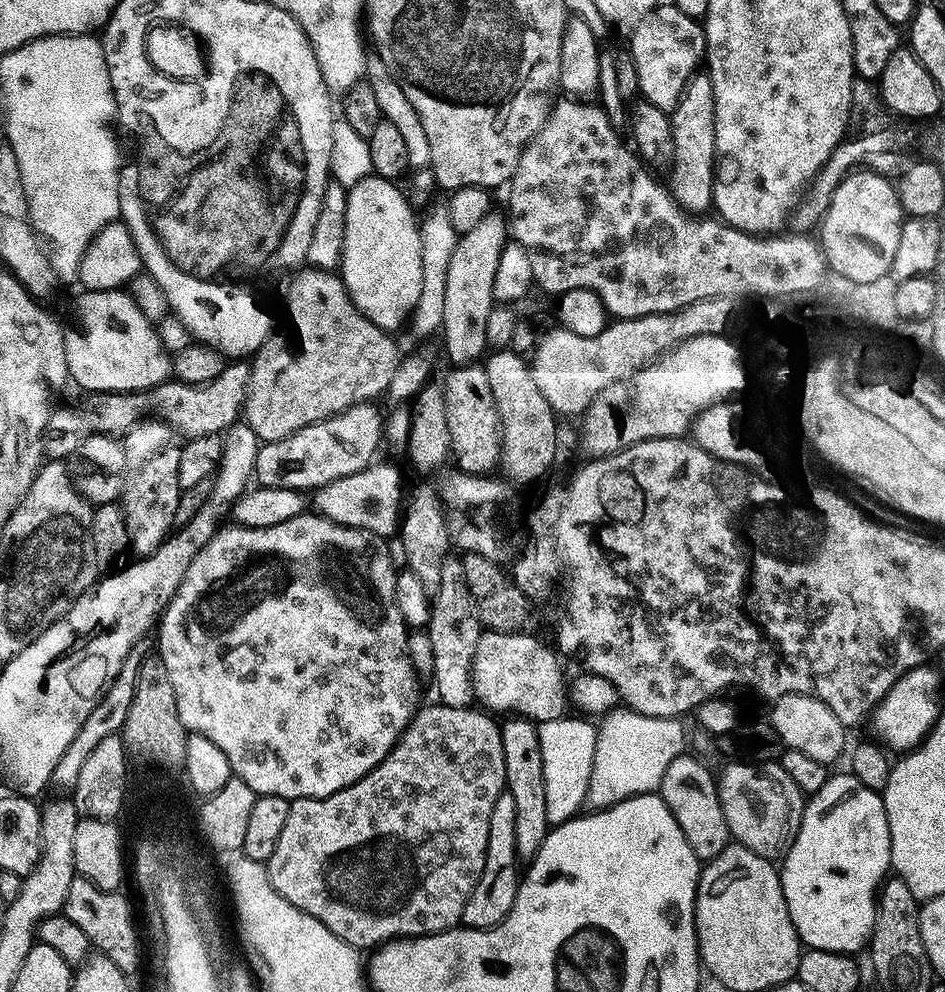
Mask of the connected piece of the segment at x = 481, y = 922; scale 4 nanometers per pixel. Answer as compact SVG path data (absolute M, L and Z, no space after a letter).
M505 790L498 802L494 802L494 814L490 814L490 846L486 850L486 870L482 870L482 878L474 894L470 894L470 902L466 902L463 927L491 930L507 918L510 910L514 910L522 879L522 861L518 852L516 829L517 807L514 798Z

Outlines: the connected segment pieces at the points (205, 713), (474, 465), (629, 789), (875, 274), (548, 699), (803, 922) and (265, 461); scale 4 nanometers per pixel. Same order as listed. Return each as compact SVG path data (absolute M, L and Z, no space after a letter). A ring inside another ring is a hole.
M305 514L294 518L292 521L284 522L281 525L270 526L269 529L243 528L241 526L231 527L225 527L223 530L220 530L210 544L194 558L193 565L190 566L189 572L181 584L181 588L177 590L177 594L171 604L164 610L162 621L158 626L158 632L160 630L160 652L158 652L158 659L166 662L166 670L170 670L170 679L174 682L174 694L180 703L178 714L182 718L184 725L188 727L189 733L193 736L206 738L214 746L218 746L218 750L222 750L222 754L226 754L235 779L246 782L246 786L250 786L250 790L254 790L257 797L277 796L278 798L286 798L290 802L293 800L325 800L334 794L338 794L343 788L354 786L362 778L366 778L366 774L373 772L388 757L389 753L392 752L392 747L400 741L400 737L403 736L404 731L411 726L412 720L422 704L422 701L420 701L420 685L422 684L416 673L413 672L410 654L407 648L410 629L404 623L402 614L398 610L398 598L396 597L396 577L398 570L391 562L390 550L387 543L381 537L370 534L369 532L363 532L357 528L347 528L341 524L335 524L333 520L325 520L319 514Z
M479 363L456 366L448 380L443 381L445 390L446 422L452 439L451 455L460 464L459 471L469 476L491 477L501 467L504 455L504 425L500 422L498 406L494 402L494 390L490 390L487 367Z
M620 706L599 721L596 753L586 804L589 809L613 808L635 796L659 793L662 778L670 770L670 762L685 755L684 728L680 720L659 720L643 716ZM601 723L601 724L600 724Z
M853 172L845 178L842 186L838 186L834 202L830 202L830 210L825 214L819 229L819 239L829 269L860 283L876 282L889 275L898 254L898 245L902 242L905 219L904 207L893 181L873 172Z
M483 633L472 666L475 703L489 713L510 712L506 714L533 721L537 725L565 719L567 712L564 711L570 708L569 685L566 680L564 682L561 657L555 651L552 653L538 637L528 635Z
M851 774L833 775L826 786L807 801L798 838L782 861L784 897L801 941L818 952L857 954L863 948L865 951L876 925L878 893L892 871L890 822L883 795L862 786Z
M375 403L359 404L341 416L331 416L314 426L306 426L306 430L298 430L290 438L264 444L258 454L255 479L261 480L259 483L266 488L308 494L342 478L362 474L372 467L380 443L386 440L386 416L376 407Z

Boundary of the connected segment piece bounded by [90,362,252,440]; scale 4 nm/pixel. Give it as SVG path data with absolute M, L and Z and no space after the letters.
M232 362L225 367L224 373L217 380L203 386L169 382L151 389L147 394L96 394L91 397L90 424L95 431L97 428L97 433L124 438L141 423L144 417L140 416L146 415L153 408L167 427L188 440L220 436L241 419L248 403L248 387L251 381L252 364Z

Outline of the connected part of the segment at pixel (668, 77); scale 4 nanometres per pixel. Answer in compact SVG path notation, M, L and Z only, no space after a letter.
M658 6L631 29L630 53L637 67L639 95L669 114L675 112L692 77L701 71L708 54L706 28L701 21L682 14L675 6Z

